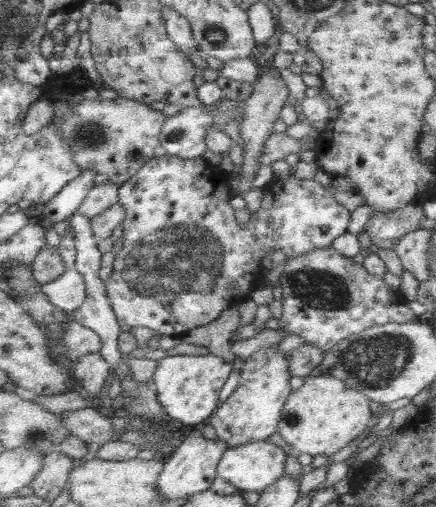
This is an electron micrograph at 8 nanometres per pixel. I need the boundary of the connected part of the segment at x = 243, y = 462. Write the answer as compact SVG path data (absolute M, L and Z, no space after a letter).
M267 441L251 442L246 445L226 448L222 461L219 462L218 475L232 483L241 491L256 491L270 489L283 478L287 467L287 454L281 447L267 443Z

